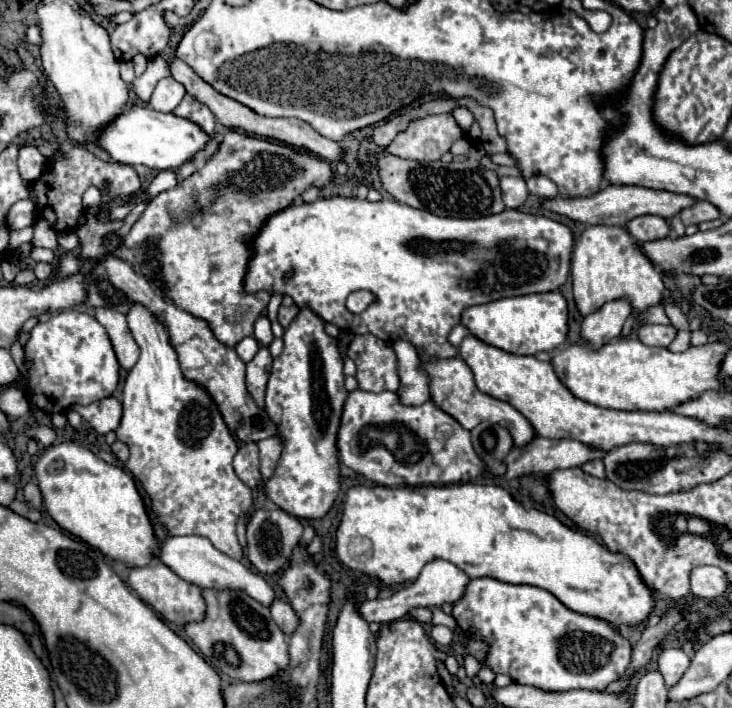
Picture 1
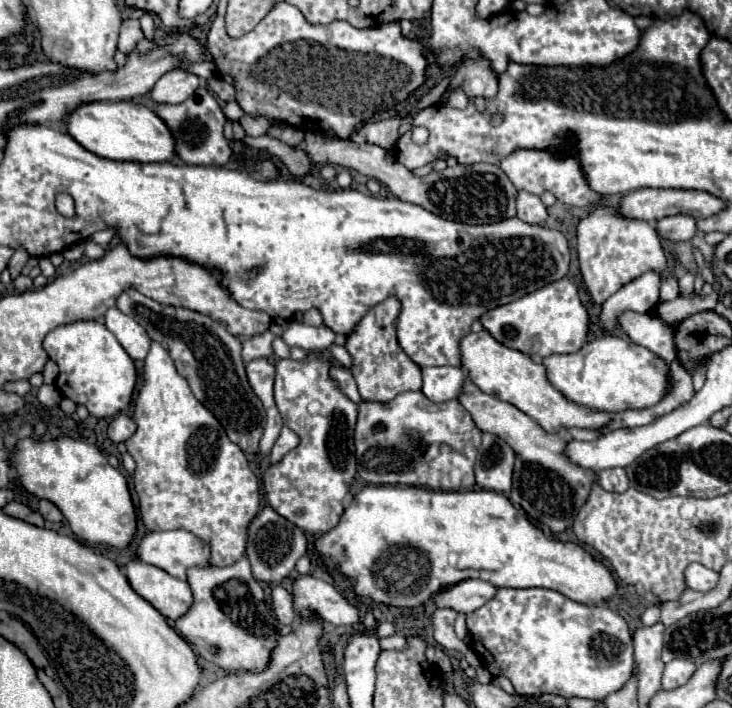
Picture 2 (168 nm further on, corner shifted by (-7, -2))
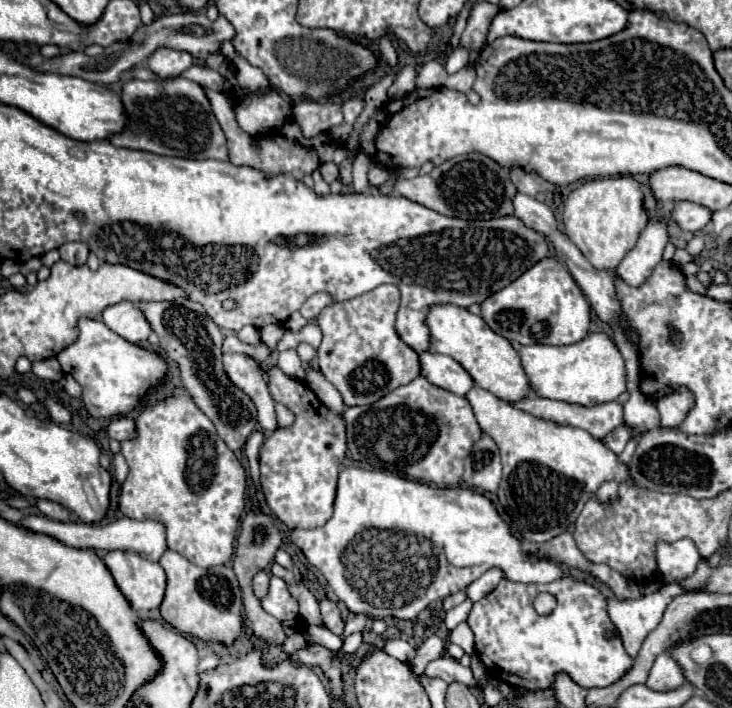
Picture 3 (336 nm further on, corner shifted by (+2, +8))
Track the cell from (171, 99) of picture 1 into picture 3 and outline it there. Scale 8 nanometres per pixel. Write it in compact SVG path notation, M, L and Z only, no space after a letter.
M168 48L156 50L146 62L146 68L154 72L160 80L178 78L190 66L192 66L192 56L188 52L176 52Z

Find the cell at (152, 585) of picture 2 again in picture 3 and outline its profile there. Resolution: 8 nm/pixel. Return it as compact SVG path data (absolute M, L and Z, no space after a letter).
M120 550L108 552L104 562L134 610L146 612L162 604L166 592L166 572L160 564Z

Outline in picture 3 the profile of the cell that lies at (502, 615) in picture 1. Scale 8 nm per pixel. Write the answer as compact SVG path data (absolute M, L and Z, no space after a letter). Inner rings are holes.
M564 576L550 584L520 584L502 580L488 596L474 602L468 614L468 626L474 632L476 654L488 668L490 676L512 688L548 688L554 678L566 672L582 688L610 686L632 658L626 654L618 630L612 634L612 620L602 592L586 582ZM538 592L556 596L558 606L552 614L540 616L532 602Z

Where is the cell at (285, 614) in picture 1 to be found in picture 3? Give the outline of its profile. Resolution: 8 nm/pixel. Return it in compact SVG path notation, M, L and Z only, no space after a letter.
M258 572L256 576L254 576L254 594L256 594L256 598L258 600L262 600L266 594L268 594L268 586L270 586L270 576L268 576L268 572Z

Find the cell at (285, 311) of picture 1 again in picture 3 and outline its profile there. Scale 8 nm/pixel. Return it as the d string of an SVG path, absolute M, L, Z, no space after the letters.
M314 294L314 296L310 296L304 304L302 304L302 308L300 308L300 314L304 316L304 318L314 318L314 316L318 316L326 306L330 306L332 304L332 300L330 300L330 296L326 296L326 294Z

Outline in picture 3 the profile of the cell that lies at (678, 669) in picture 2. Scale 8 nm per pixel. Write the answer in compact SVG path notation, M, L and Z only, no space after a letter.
M658 654L656 660L654 660L654 666L648 674L648 680L646 680L646 686L652 688L652 690L674 690L678 686L684 684L684 672L682 668L678 666L678 662L672 658L672 656L666 656L666 654Z

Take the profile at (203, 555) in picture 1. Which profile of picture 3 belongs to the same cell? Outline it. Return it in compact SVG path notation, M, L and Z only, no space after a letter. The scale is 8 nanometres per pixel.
M26 516L26 520L18 522L20 526L40 532L40 534L48 534L68 546L74 548L92 548L92 550L124 550L124 552L132 552L138 554L150 562L158 562L162 558L162 554L168 550L166 544L166 528L164 524L156 522L156 520L132 520L132 518L118 518L112 524L106 526L94 526L94 524L84 524L84 522L56 522L56 520L48 520L44 516Z

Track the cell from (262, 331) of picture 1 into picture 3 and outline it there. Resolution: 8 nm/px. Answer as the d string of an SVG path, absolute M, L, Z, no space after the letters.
M288 348L284 352L280 352L278 356L278 366L288 374L288 376L294 376L298 380L304 380L304 366L302 366L302 360L298 358L296 350L294 348Z

